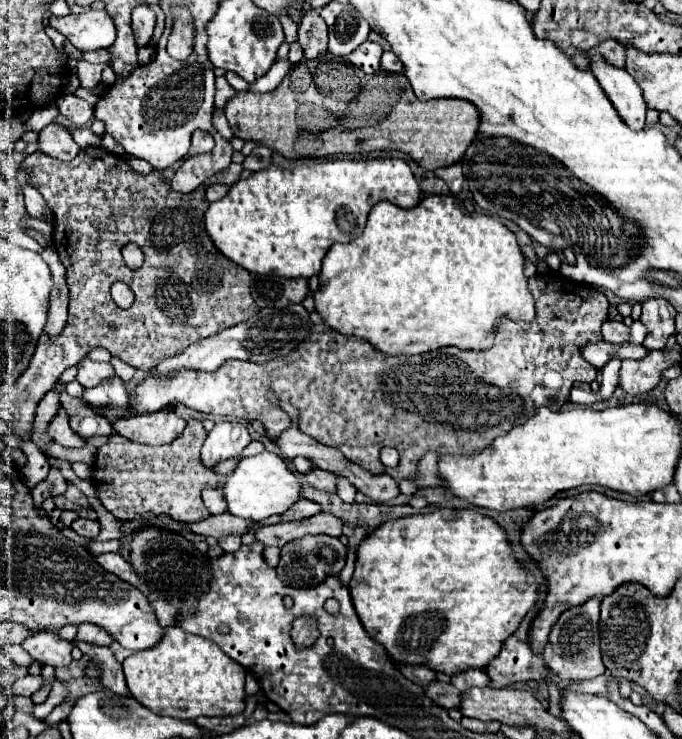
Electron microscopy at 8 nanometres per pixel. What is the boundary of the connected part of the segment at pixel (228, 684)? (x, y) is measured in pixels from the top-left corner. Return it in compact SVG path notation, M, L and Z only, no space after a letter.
M168 626L158 646L132 654L130 658L124 660L122 666L124 666L124 676L128 682L130 694L156 714L166 714L166 716L174 716L182 720L186 718L194 720L198 716L232 716L232 714L244 712L246 708L246 692L244 692L246 670L238 662L234 662L230 656L226 656L216 642L188 634L178 626Z

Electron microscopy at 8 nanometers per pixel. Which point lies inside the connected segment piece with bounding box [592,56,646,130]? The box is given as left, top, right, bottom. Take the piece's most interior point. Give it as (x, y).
(624, 93)

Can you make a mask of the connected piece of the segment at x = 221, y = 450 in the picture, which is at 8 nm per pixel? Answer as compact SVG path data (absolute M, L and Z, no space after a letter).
M220 422L204 440L200 460L206 468L214 468L218 462L238 456L250 442L252 438L244 424Z

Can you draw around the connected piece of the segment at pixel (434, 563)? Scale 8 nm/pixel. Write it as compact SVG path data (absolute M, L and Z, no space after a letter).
M438 508L430 514L418 514L408 516L400 520L392 520L382 524L378 530L374 530L370 536L366 536L358 550L356 550L356 568L350 580L350 596L352 604L356 608L356 614L368 632L372 640L382 644L388 652L388 656L396 664L424 664L426 668L432 668L434 672L442 672L446 676L454 676L460 672L466 672L470 668L486 668L500 652L502 642L516 632L522 618L528 614L528 610L536 604L536 588L528 584L528 572L514 560L510 552L510 544L506 540L506 530L500 528L492 518L476 512L476 510L450 510L450 508Z

